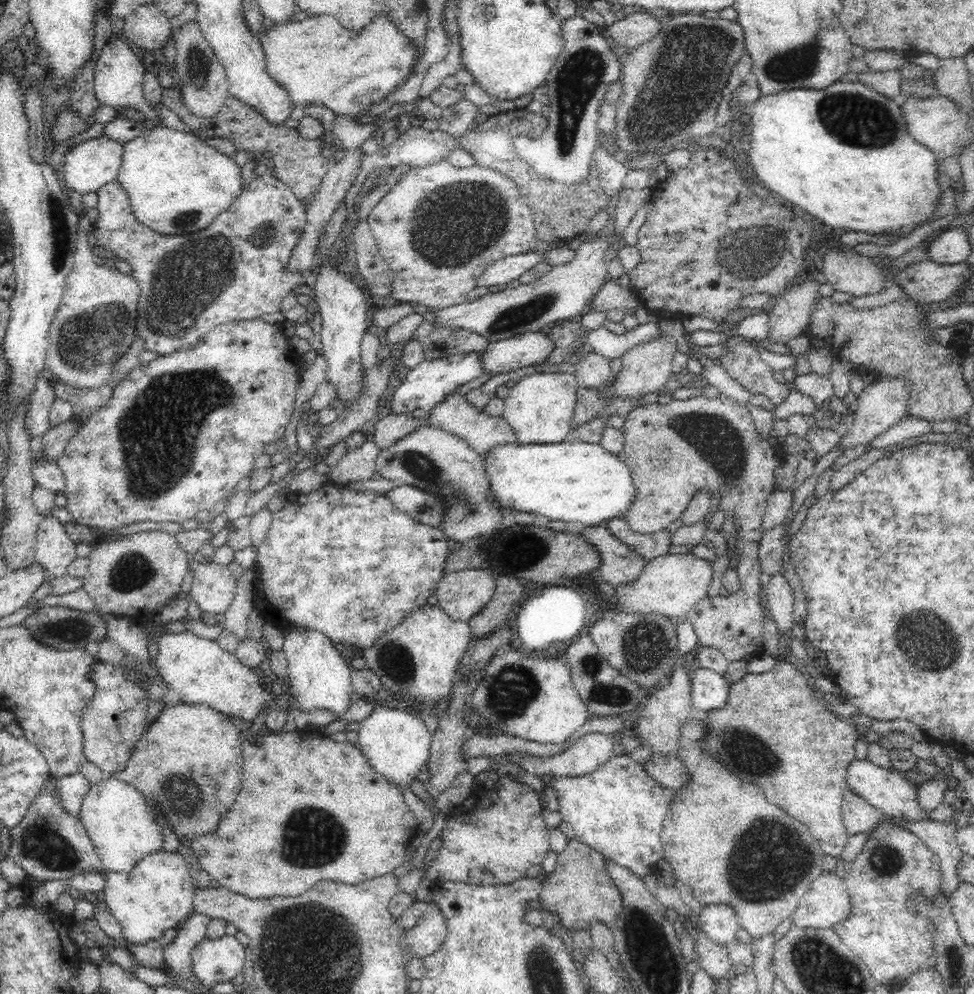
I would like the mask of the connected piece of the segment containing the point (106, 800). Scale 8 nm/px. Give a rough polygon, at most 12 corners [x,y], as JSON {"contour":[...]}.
{"contour":[[114,776],[78,817],[107,872],[162,848],[152,808]]}

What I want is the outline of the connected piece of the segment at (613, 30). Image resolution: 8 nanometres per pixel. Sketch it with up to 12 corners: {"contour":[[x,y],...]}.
{"contour":[[649,12],[626,14],[606,28],[629,51],[653,40],[662,24]]}

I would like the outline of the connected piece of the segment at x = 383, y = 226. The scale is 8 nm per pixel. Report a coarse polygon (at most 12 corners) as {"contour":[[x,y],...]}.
{"contour":[[411,168],[367,223],[391,303],[467,301],[540,240],[517,184]]}

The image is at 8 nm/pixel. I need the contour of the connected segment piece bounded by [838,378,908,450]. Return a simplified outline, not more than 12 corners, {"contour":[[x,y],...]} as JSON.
{"contour":[[874,378],[852,398],[839,447],[869,444],[907,416],[902,379]]}

